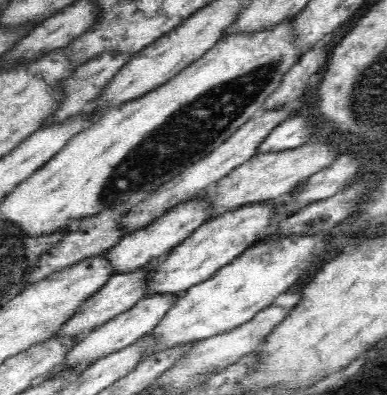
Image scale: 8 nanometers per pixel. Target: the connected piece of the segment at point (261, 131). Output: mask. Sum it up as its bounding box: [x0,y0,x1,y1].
[121,104,293,233]

